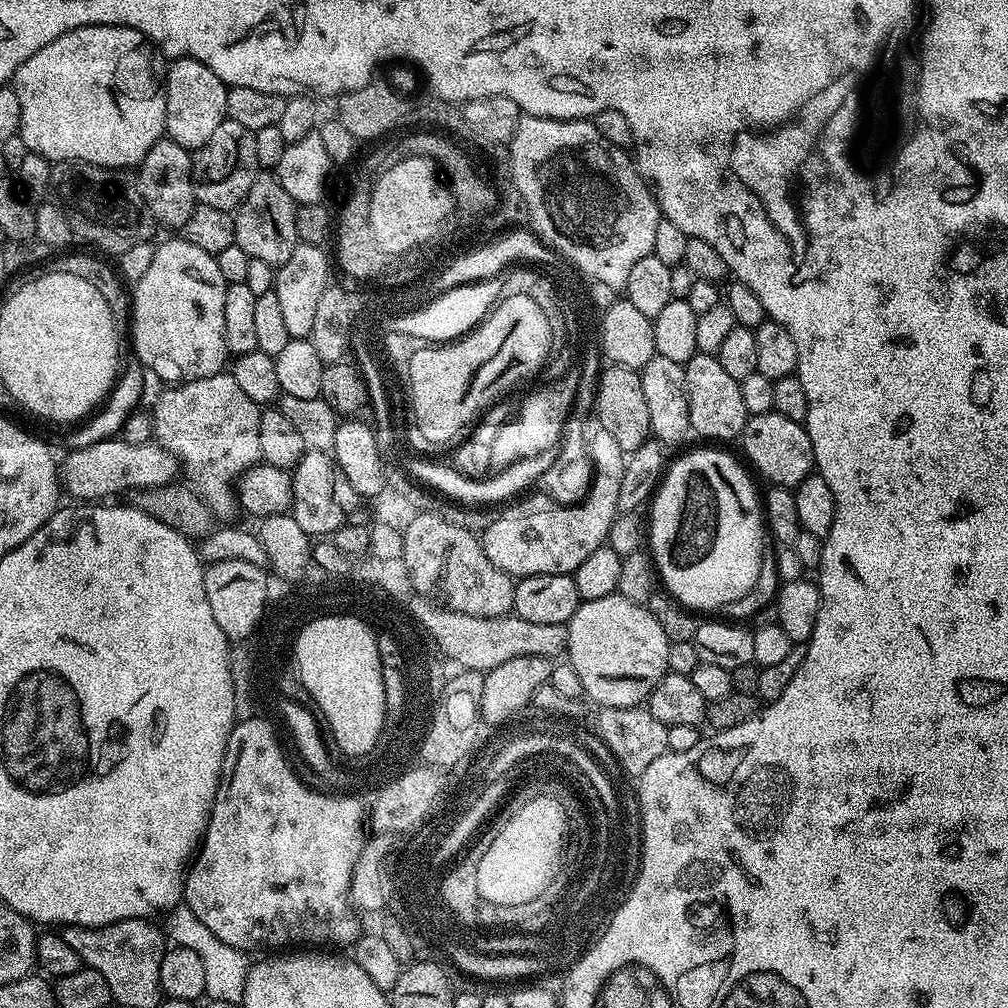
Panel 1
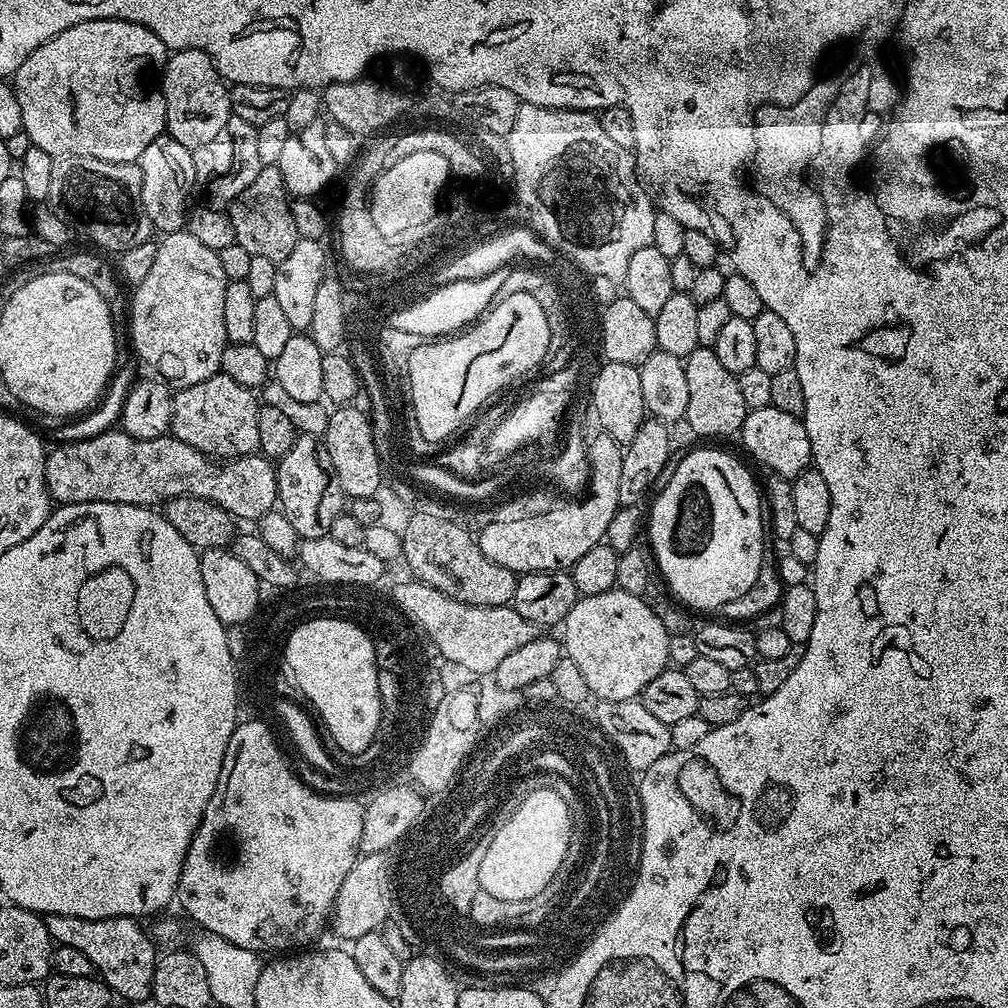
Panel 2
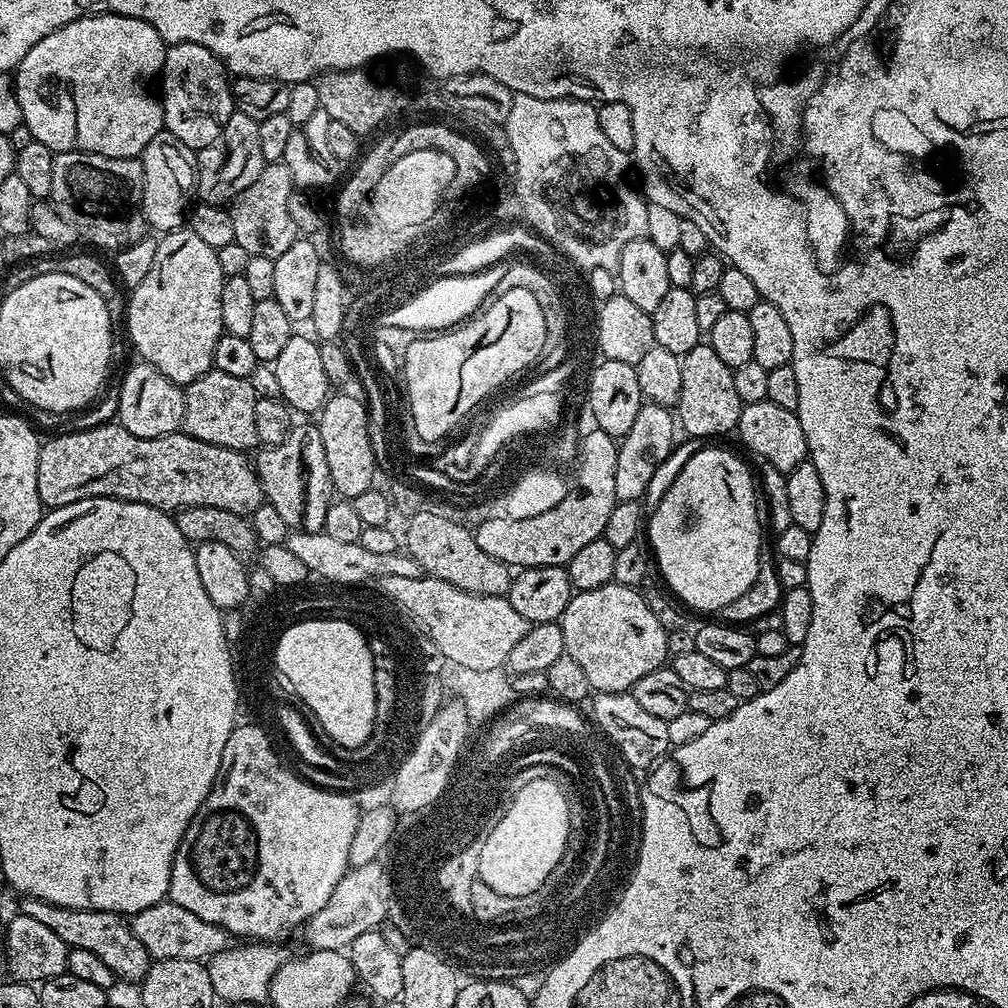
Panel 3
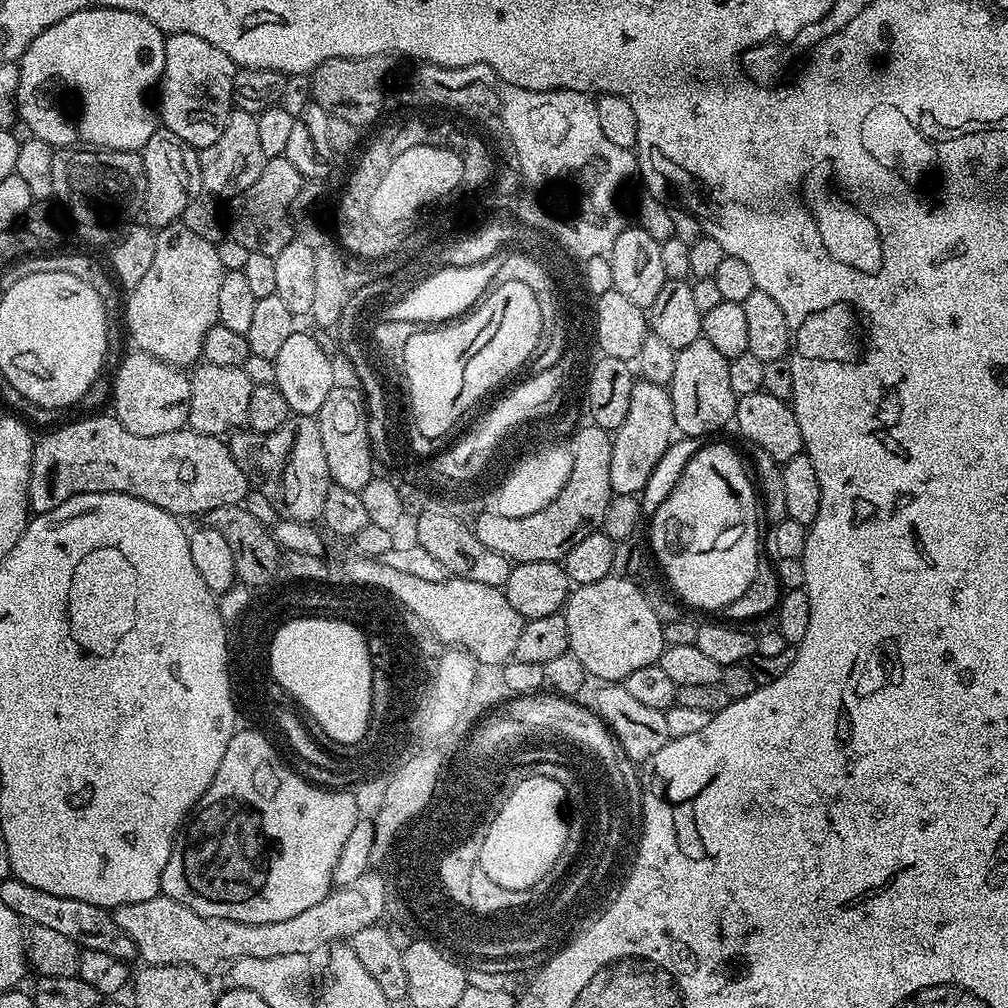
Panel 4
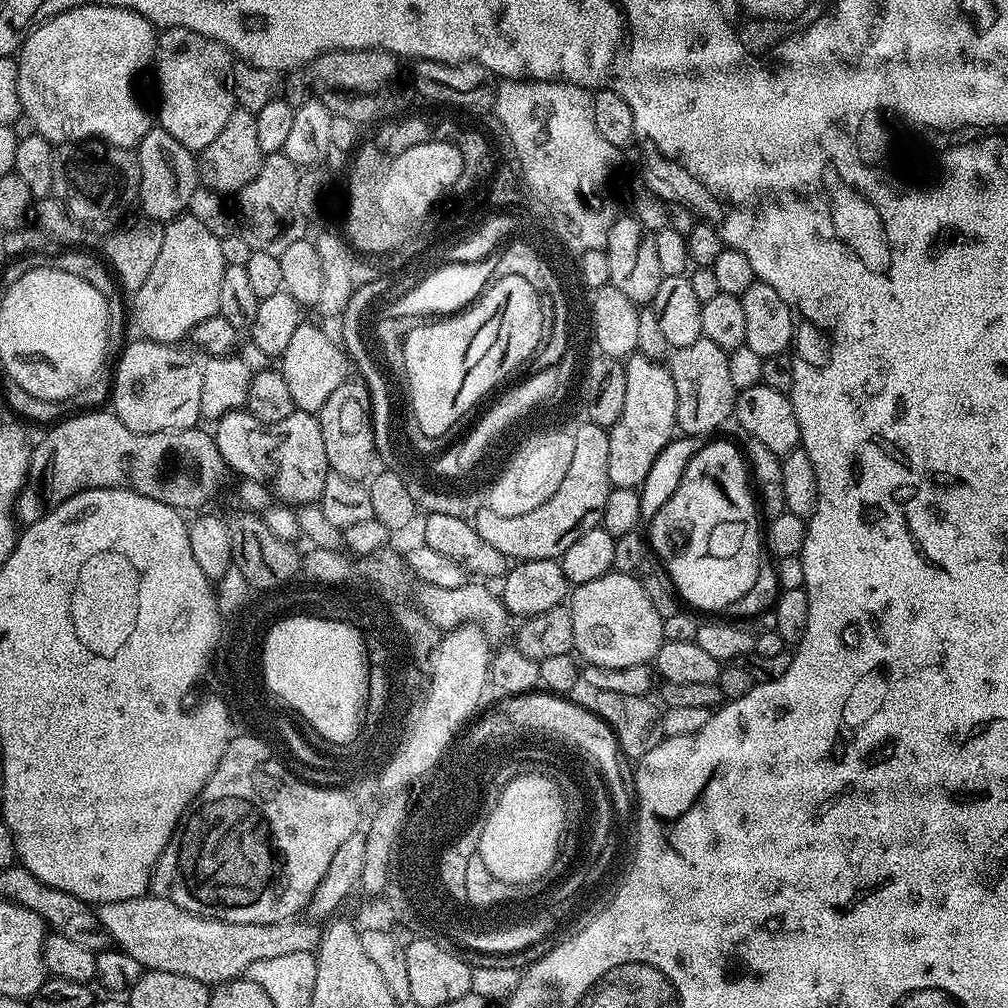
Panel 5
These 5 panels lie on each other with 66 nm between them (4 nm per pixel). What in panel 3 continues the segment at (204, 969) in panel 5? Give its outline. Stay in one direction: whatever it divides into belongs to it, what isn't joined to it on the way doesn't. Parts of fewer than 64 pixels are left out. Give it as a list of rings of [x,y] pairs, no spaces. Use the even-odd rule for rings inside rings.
[[[358,866],[349,867],[348,872],[334,886],[334,894],[330,894],[330,902],[314,914],[307,924],[303,925],[304,940],[309,949],[334,950],[335,952],[347,949],[358,934],[371,932],[371,925],[384,916],[384,904],[388,904],[388,876],[380,872],[380,868]],[[171,902],[155,904],[136,913],[131,917],[130,923],[138,942],[142,942],[142,946],[146,946],[148,955],[153,960],[190,958],[207,962],[221,948],[227,948],[230,944],[230,933],[226,929],[206,922],[202,918],[198,918],[198,914],[190,914],[190,910]]]

